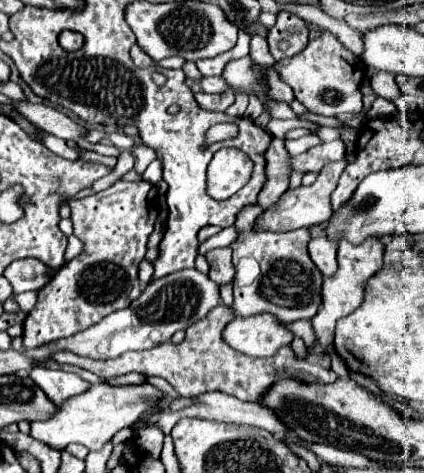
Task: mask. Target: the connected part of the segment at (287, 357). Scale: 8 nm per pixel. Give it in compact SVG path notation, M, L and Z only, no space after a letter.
M217 305L215 309L211 309L207 313L207 317L199 319L199 323L193 323L187 329L187 337L179 345L173 345L171 341L167 341L167 343L161 343L153 349L127 351L121 357L107 359L107 361L77 357L69 351L61 351L61 353L53 355L53 359L57 363L69 363L69 365L87 369L103 379L119 377L119 375L125 375L131 371L137 371L143 375L157 375L157 377L163 377L165 381L169 381L181 397L199 397L209 391L221 391L221 393L233 395L241 401L261 401L263 395L267 393L267 389L285 377L299 379L303 383L321 383L321 385L335 383L339 379L337 373L333 373L331 369L323 369L321 365L311 365L305 359L301 359L301 361L295 359L291 347L283 347L277 351L275 357L263 357L263 359L247 357L247 355L231 349L223 341L223 327L231 319L233 319L231 309L225 305Z

